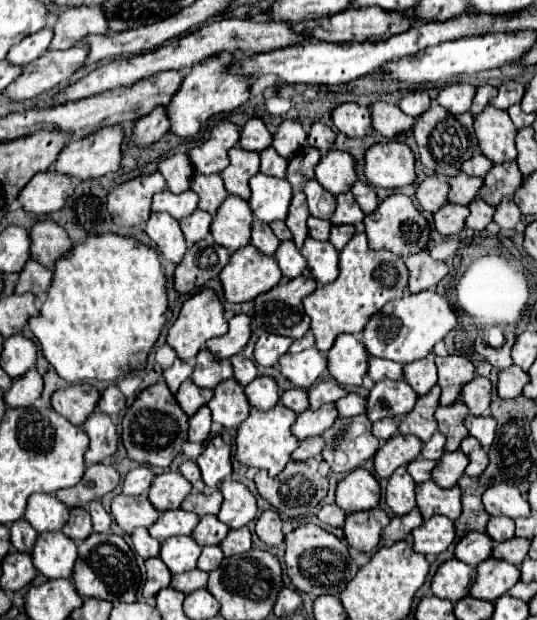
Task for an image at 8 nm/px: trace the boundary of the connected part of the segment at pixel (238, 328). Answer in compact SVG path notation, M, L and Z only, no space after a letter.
M235 315L233 319L229 319L229 331L221 337L213 337L207 341L207 349L213 351L213 355L217 355L219 359L229 359L235 353L239 353L249 337L251 337L251 327L249 327L251 319L247 315Z

